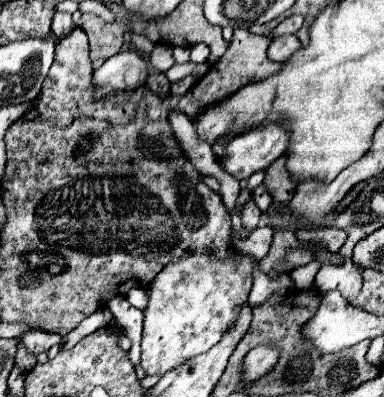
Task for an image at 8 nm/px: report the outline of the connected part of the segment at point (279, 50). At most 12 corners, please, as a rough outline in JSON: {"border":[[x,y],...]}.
{"border":[[279,36],[267,54],[275,62],[287,62],[301,42],[297,36]]}

